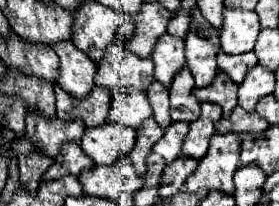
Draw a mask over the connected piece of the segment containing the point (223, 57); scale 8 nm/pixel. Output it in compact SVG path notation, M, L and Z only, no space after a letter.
M222 49L218 53L218 67L222 71L226 71L232 77L234 83L242 83L248 69L252 69L256 63L258 61L256 61L254 53L242 53L242 55L236 55L236 57L228 57L228 53L224 53Z

